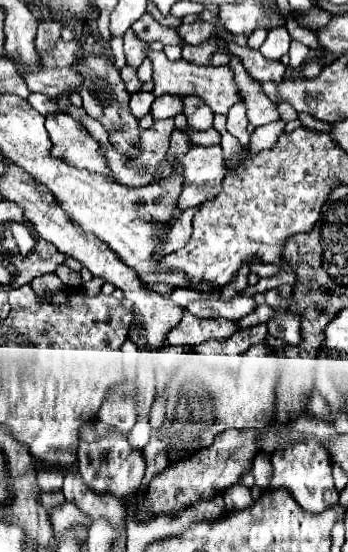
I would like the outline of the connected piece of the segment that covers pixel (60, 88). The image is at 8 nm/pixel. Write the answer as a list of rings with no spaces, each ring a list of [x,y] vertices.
[[[39,66],[39,72],[27,72],[23,76],[31,92],[41,92],[53,100],[59,96],[69,98],[71,92],[79,92],[83,86],[83,76],[77,74],[71,66],[65,68],[49,68],[49,66]]]

